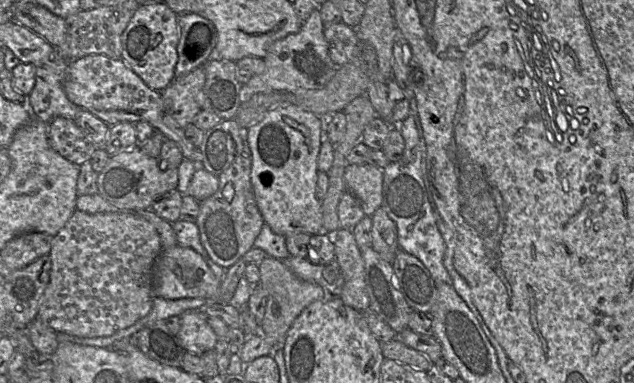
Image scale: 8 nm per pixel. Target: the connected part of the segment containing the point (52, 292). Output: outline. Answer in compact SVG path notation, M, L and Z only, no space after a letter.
M75 210L66 225L52 241L52 248L49 253L51 258L50 281L41 298L39 311L35 319L40 319L56 333L67 333L81 338L109 337L118 331L132 326L138 320L145 317L152 309L154 300L153 270L161 251L161 240L155 227L136 212L88 214Z

